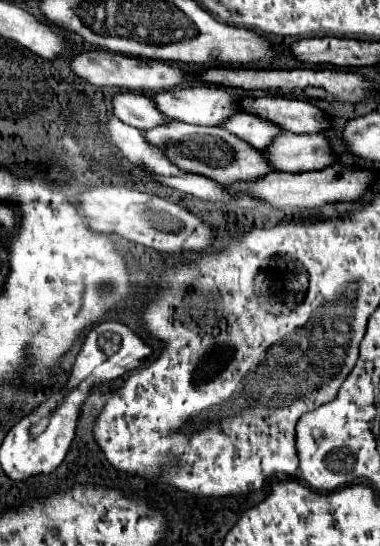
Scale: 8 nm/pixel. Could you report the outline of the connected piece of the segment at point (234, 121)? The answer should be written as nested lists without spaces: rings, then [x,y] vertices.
[[[240,111],[240,115],[234,115],[232,119],[228,119],[228,123],[224,123],[224,129],[232,131],[234,135],[240,135],[244,141],[248,141],[260,149],[268,149],[268,145],[280,133],[284,133],[284,129],[280,129],[278,125],[266,123],[266,119],[252,115],[252,113],[244,113],[244,111]]]

